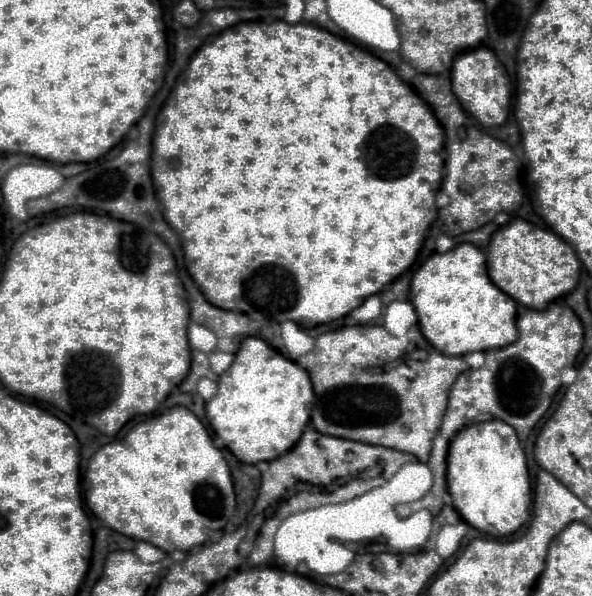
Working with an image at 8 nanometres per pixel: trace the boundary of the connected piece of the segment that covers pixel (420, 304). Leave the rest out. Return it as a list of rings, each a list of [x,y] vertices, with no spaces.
[[[459,244],[459,246],[455,246],[453,250],[449,250],[449,252],[445,252],[445,254],[433,253],[414,273],[411,282],[411,290],[409,290],[409,300],[411,300],[411,304],[415,306],[418,324],[421,326],[423,336],[425,336],[441,354],[447,354],[447,356],[463,356],[463,354],[469,354],[469,352],[475,352],[475,350],[503,348],[503,346],[513,344],[513,342],[517,340],[517,302],[515,302],[513,298],[509,298],[505,292],[501,292],[501,290],[489,280],[489,276],[487,276],[486,256],[478,247],[473,246],[473,244]]]

